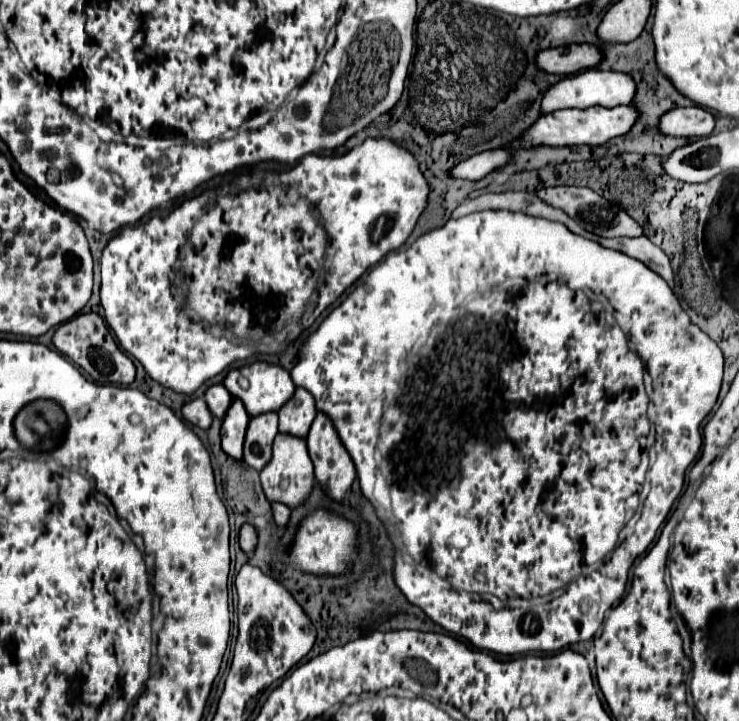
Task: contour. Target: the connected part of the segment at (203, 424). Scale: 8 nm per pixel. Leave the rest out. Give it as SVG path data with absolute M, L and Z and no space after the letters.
M203 399L187 401L187 403L183 405L183 417L185 417L189 423L201 427L201 429L209 429L211 419L213 419L213 415L209 413L207 403L205 403Z

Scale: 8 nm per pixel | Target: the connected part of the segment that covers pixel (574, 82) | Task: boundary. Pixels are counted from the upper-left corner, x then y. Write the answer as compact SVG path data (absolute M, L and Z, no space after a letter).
M587 69L581 71L577 75L565 77L559 83L551 85L545 91L545 97L541 99L541 113L553 113L557 109L567 109L567 107L579 107L579 109L587 109L587 107L617 107L617 105L629 105L631 99L635 95L635 81L625 75L625 73L615 73L615 71L601 71L601 69Z

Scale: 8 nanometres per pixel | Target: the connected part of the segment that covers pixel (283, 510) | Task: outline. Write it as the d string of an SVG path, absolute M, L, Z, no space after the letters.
M273 501L273 503L271 503L271 509L273 509L273 517L275 517L277 525L285 527L287 521L289 521L289 507L283 505L283 503L275 503L275 501Z

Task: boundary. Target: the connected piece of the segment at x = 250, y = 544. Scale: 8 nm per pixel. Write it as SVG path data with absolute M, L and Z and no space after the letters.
M245 523L245 525L241 527L241 531L239 531L239 545L241 545L241 549L243 549L247 555L253 553L253 549L255 549L255 545L257 545L257 533L255 533L255 527L253 527L253 525Z

